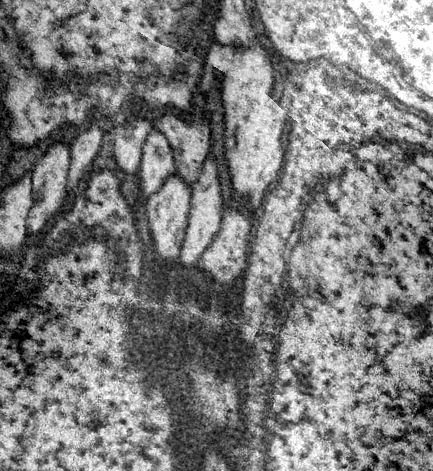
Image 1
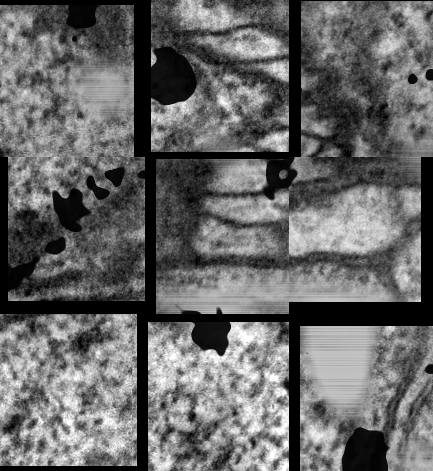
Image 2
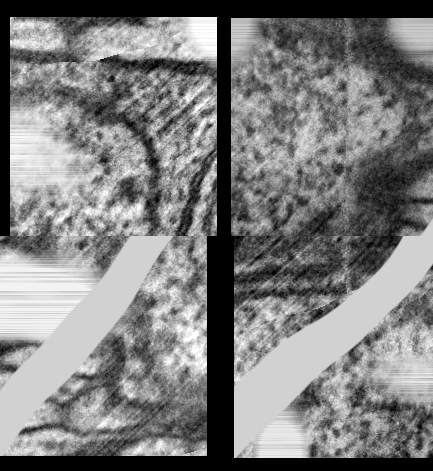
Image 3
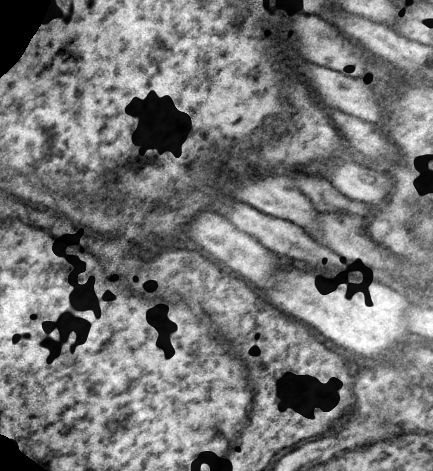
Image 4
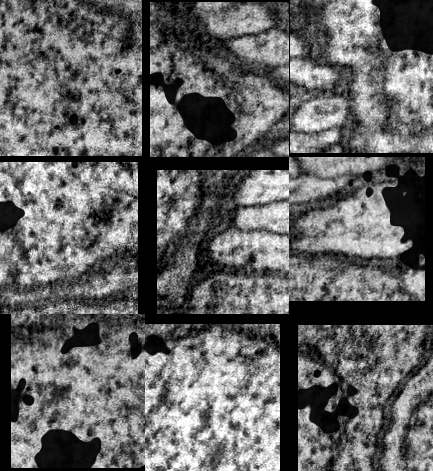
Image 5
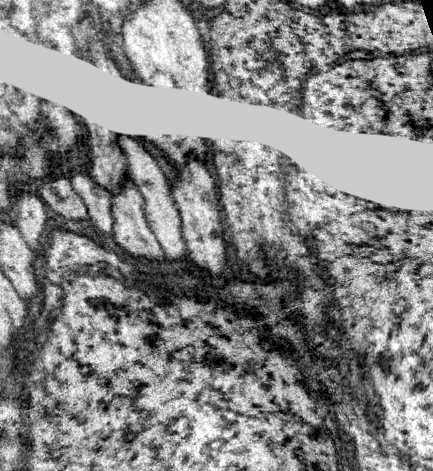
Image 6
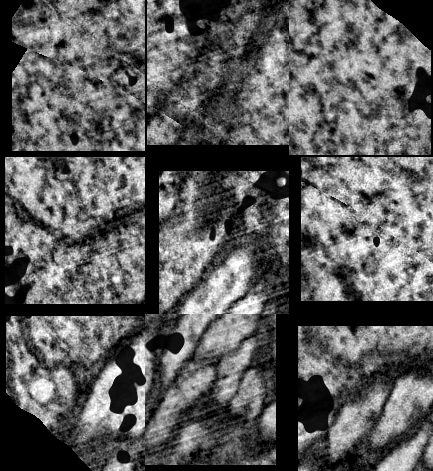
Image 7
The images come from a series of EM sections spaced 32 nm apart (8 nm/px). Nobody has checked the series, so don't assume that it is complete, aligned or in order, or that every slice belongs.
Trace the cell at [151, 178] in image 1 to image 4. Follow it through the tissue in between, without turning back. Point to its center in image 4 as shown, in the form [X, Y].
[324, 196]

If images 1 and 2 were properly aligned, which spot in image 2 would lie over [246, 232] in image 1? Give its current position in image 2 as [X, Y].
[241, 254]

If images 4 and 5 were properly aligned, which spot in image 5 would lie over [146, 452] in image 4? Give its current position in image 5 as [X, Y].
[252, 468]

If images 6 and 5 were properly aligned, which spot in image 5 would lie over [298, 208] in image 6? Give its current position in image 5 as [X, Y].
[223, 342]

